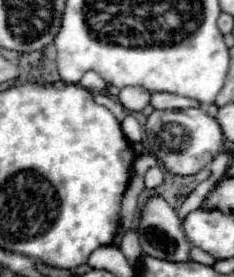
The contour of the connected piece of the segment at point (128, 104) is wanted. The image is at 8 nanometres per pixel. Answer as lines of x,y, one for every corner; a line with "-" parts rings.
125,87
119,93
119,101
129,111
143,111
149,105
151,93
141,87

